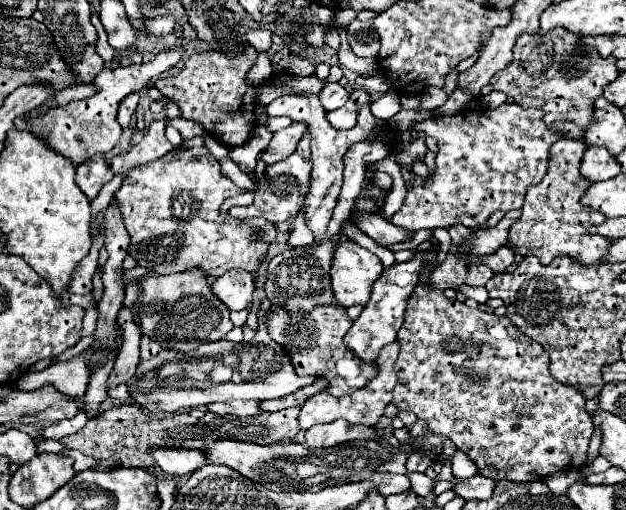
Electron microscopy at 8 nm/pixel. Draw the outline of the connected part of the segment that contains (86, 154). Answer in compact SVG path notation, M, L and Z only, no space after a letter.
M175 47L163 53L157 53L153 61L149 63L141 63L141 65L127 65L127 67L117 67L117 69L101 69L101 73L97 73L97 77L93 79L93 87L97 89L97 93L93 97L81 99L81 101L71 101L67 105L57 105L57 107L49 107L47 111L39 113L37 117L25 117L29 131L35 131L35 135L39 139L43 139L53 151L57 151L59 155L65 155L67 159L71 159L75 165L85 163L87 159L91 159L97 153L109 153L113 151L113 147L117 145L123 129L117 123L117 107L121 105L121 99L125 99L131 93L141 91L143 87L149 85L149 81L155 77L159 77L165 69L173 67L179 63L183 49Z

